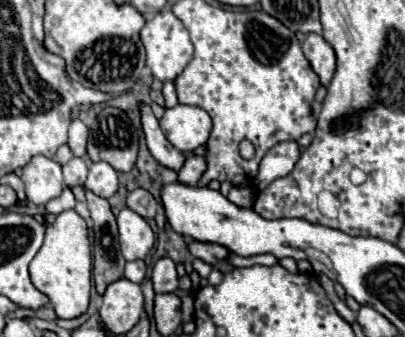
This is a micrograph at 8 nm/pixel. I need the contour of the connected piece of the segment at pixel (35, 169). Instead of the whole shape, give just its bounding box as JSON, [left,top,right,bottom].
[22,156,64,206]

